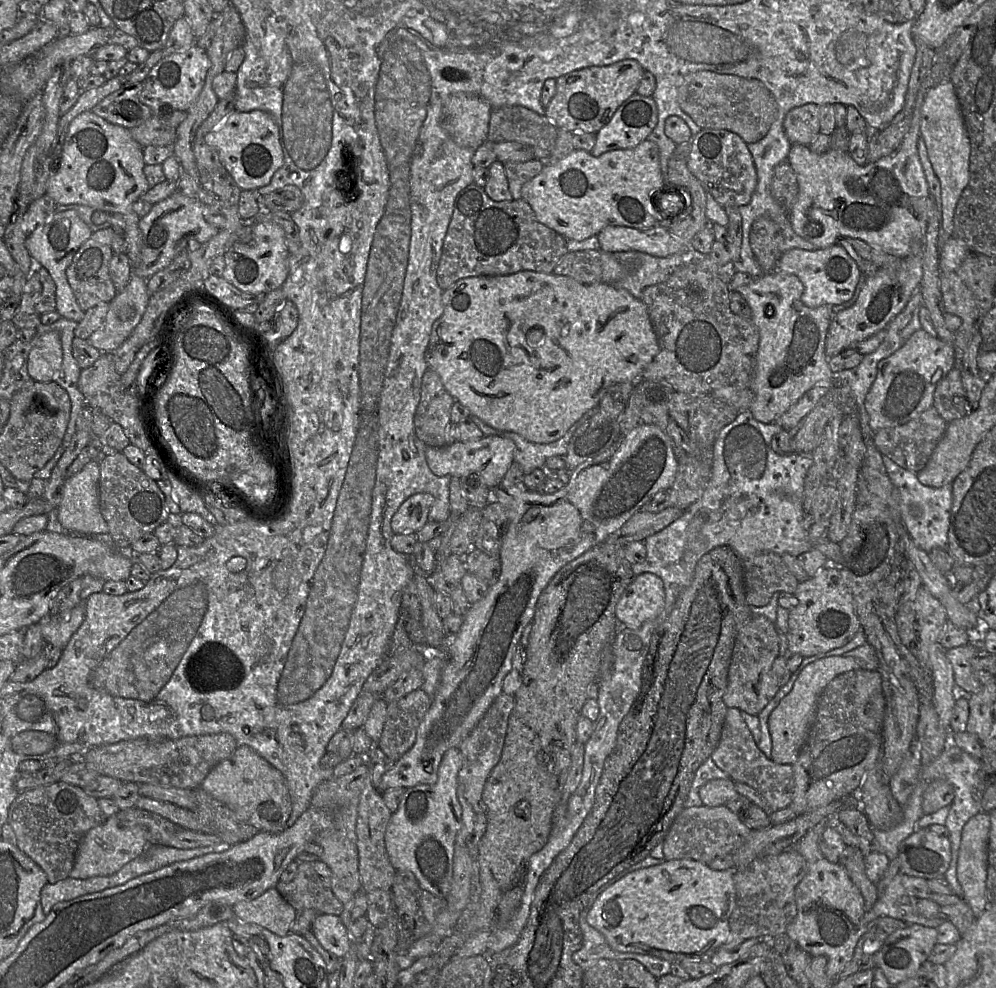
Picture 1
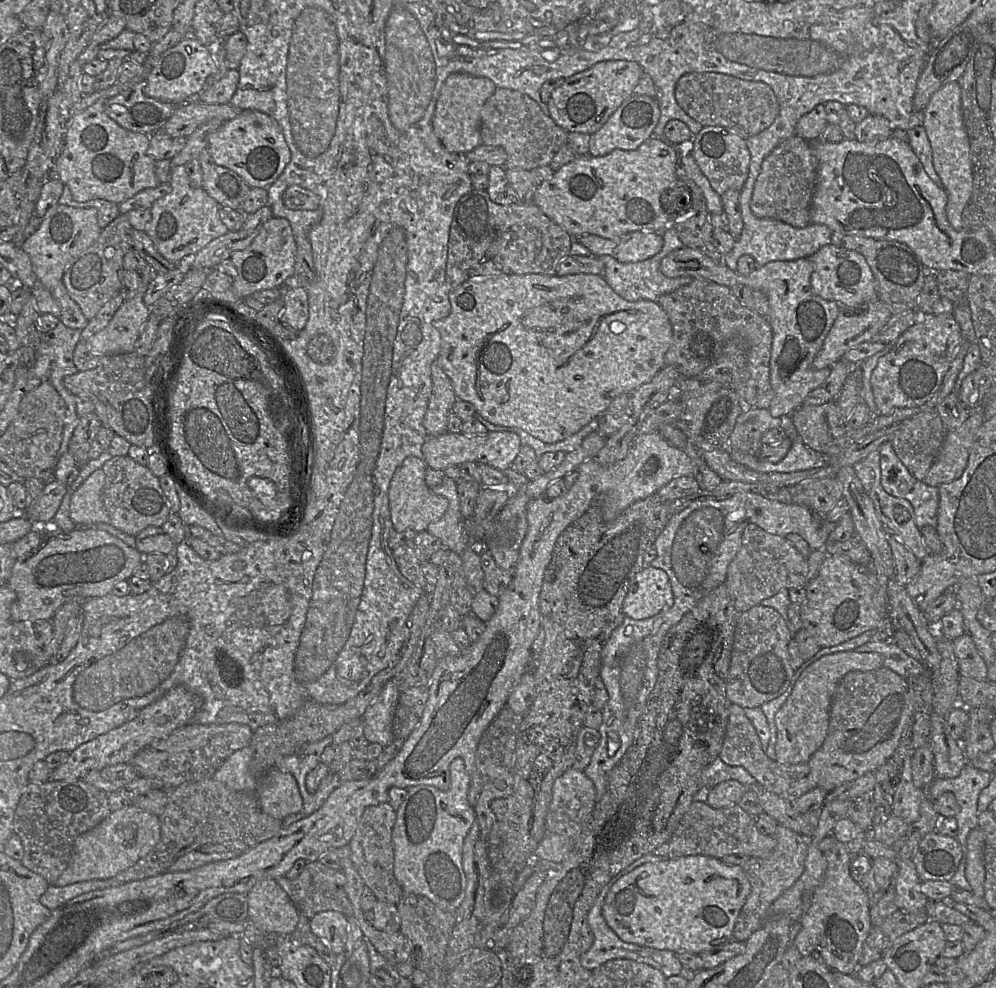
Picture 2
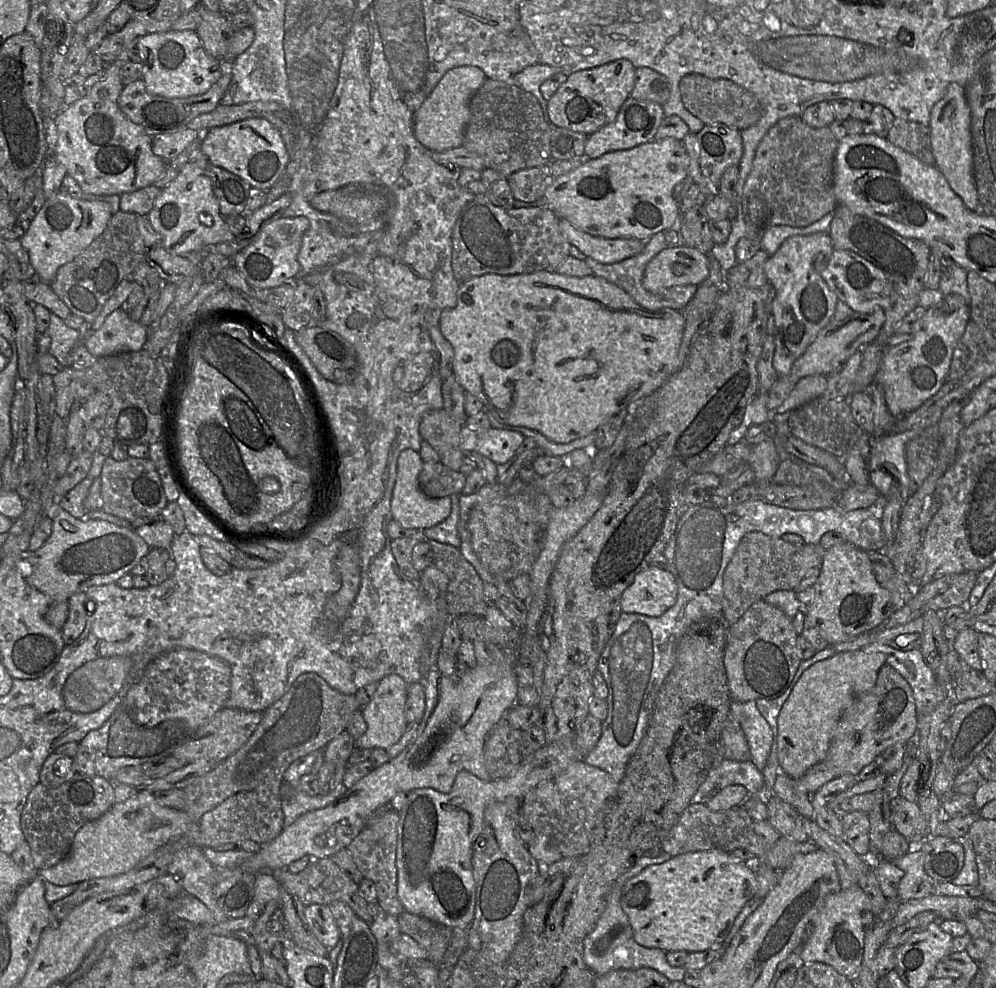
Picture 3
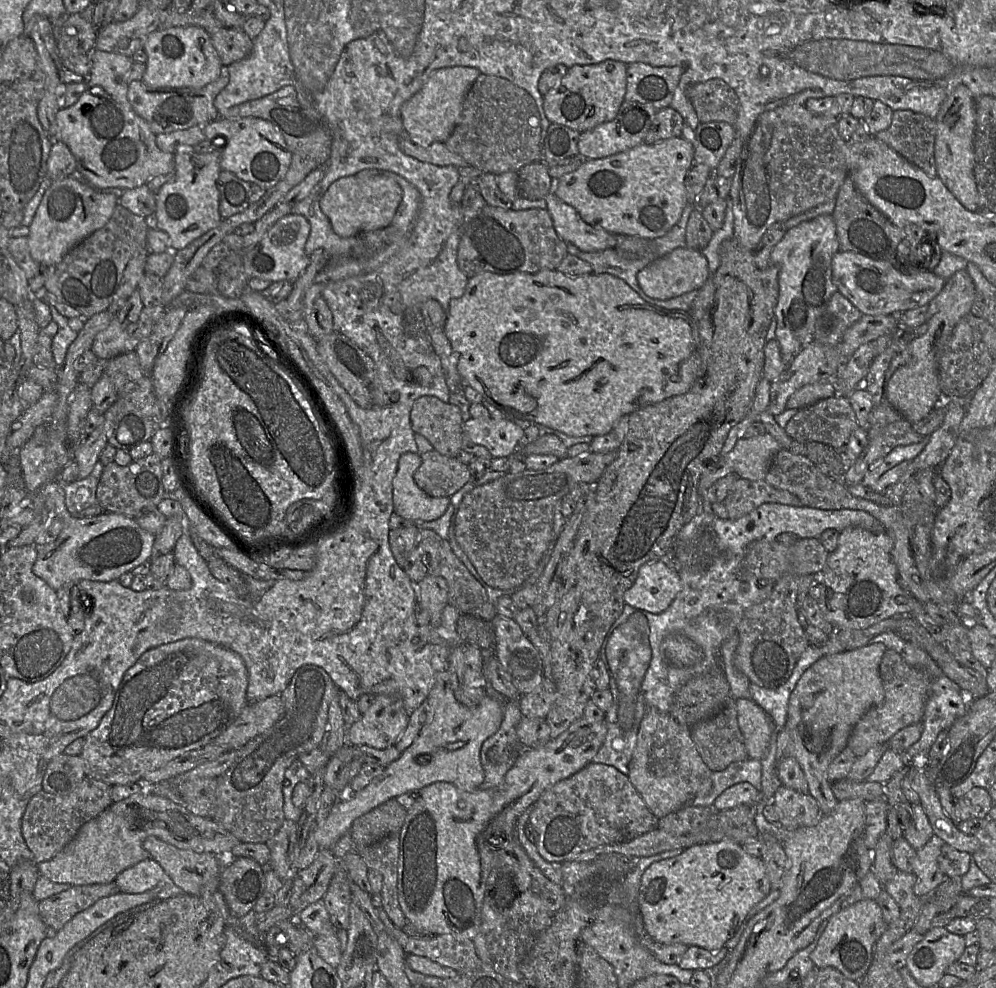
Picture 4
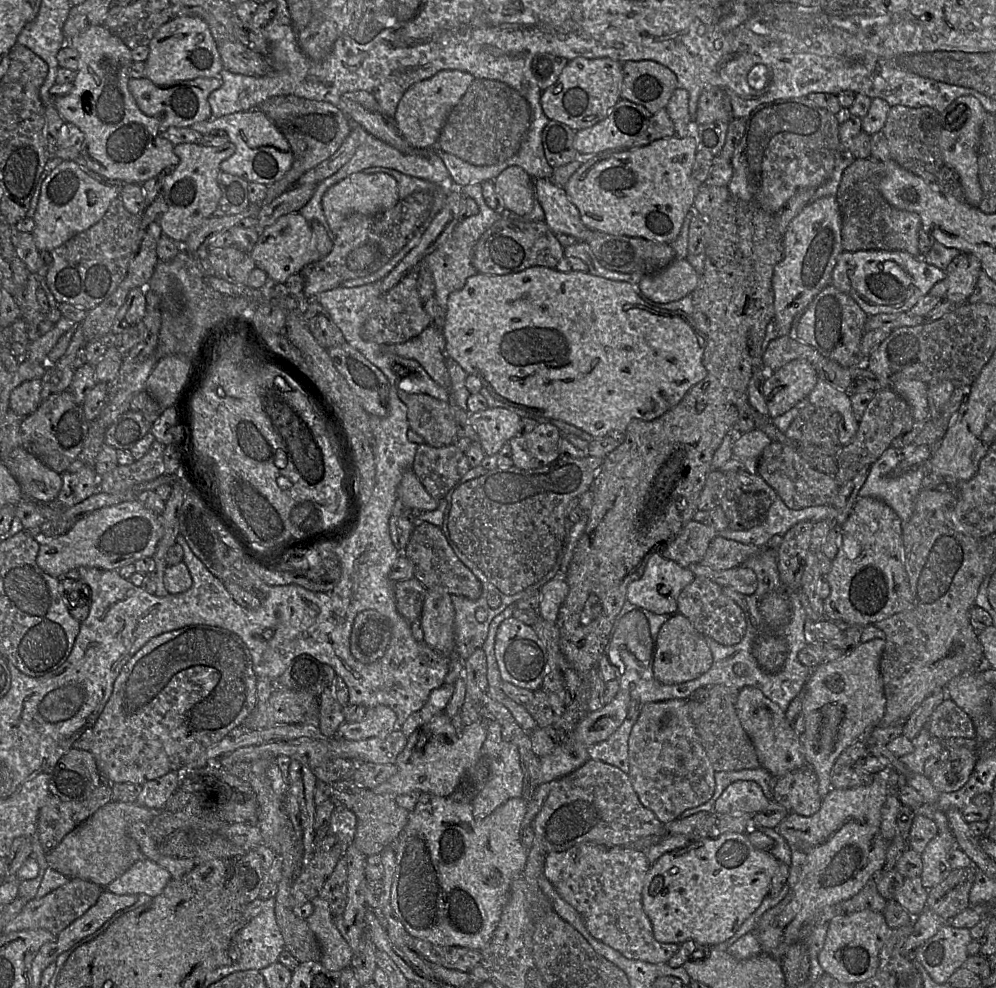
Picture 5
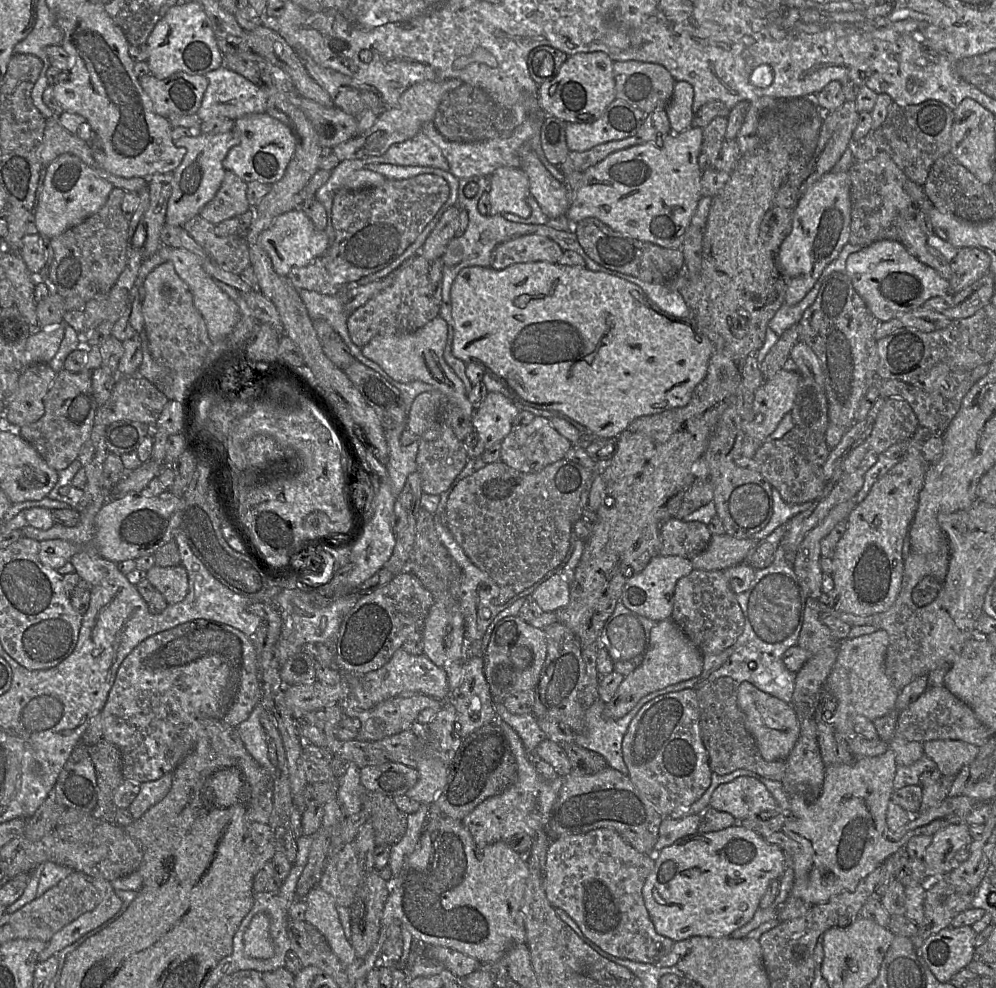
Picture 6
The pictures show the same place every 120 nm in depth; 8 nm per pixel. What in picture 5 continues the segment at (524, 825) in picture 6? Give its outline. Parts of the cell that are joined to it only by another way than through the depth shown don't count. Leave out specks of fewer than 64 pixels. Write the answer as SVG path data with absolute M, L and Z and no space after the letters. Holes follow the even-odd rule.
M497 721L487 722L487 737L482 747L482 757L489 767L490 776L483 789L477 794L471 805L473 816L482 819L494 812L511 798L521 797L524 783L524 772L518 747L502 737L502 727Z

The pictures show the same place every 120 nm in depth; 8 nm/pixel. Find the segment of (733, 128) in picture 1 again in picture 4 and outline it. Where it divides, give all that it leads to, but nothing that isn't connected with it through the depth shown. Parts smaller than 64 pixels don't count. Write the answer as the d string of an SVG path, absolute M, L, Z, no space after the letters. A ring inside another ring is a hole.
M710 79L690 85L686 91L699 123L712 121L734 124L739 113L736 92L722 79Z

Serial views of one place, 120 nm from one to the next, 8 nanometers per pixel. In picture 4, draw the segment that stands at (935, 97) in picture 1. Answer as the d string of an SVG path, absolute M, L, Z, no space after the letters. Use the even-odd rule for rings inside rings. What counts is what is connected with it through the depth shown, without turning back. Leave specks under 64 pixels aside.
M958 85L941 105L935 118L937 132L934 156L938 177L967 209L977 211L979 193L974 176L974 133L976 127L975 97L968 87Z

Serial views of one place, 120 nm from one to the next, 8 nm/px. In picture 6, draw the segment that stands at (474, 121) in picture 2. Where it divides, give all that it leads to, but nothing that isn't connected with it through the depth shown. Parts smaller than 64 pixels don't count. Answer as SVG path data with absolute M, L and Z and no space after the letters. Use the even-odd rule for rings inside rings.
M452 78L443 81L423 81L410 86L402 93L394 108L383 110L370 129L333 147L331 152L340 161L382 156L392 145L413 138L425 123L433 121L443 98L462 84L460 79Z

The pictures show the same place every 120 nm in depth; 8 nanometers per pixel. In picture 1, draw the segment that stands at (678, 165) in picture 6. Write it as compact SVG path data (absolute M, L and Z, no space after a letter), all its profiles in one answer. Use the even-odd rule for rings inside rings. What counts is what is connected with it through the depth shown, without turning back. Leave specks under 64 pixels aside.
M649 139L634 148L612 150L599 157L574 149L565 158L545 164L540 174L523 185L521 199L532 207L539 222L567 240L583 241L606 227L650 229L658 226L658 215L662 220L673 218L664 217L657 209L656 199L665 190L666 182L660 168L659 147Z

